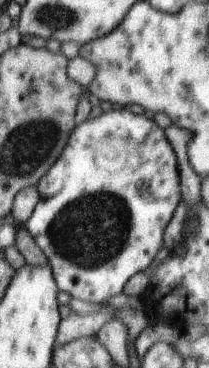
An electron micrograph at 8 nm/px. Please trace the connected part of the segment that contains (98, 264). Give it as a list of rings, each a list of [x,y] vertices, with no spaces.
[[[114,107],[112,111],[102,113],[100,117],[89,118],[82,124],[75,126],[68,137],[66,147],[64,147],[60,159],[50,167],[50,170],[40,179],[36,187],[39,194],[39,201],[35,206],[32,216],[23,226],[32,236],[36,245],[45,253],[59,291],[66,291],[72,298],[90,301],[90,303],[100,303],[100,305],[106,305],[106,301],[110,297],[120,295],[123,292],[126,282],[133,275],[143,272],[152,263],[152,259],[156,257],[156,253],[162,249],[164,229],[170,223],[176,207],[178,207],[183,198],[177,158],[172,147],[170,147],[170,143],[167,141],[165,131],[158,127],[154,120],[148,119],[142,113],[140,115],[132,113],[129,107]]]

